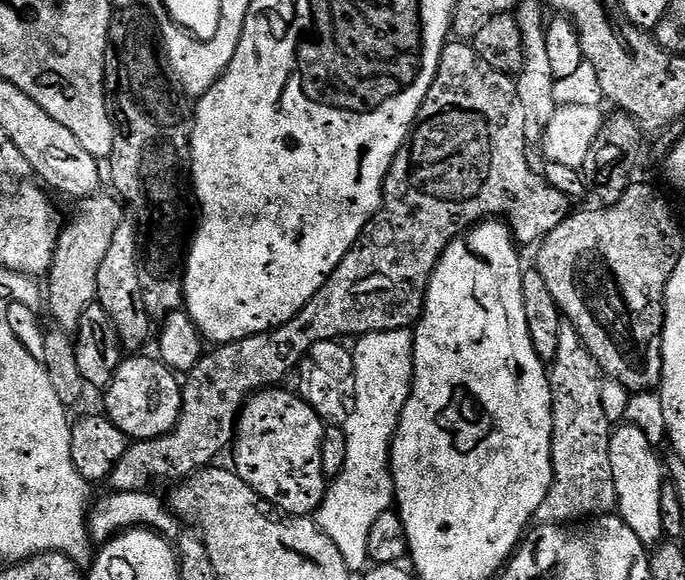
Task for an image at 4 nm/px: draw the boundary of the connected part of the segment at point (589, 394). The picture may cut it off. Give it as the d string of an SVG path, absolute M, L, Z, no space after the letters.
M571 326L560 329L558 348L550 361L552 391L552 481L534 517L537 525L571 524L611 513L616 491L608 469L610 425L602 414L602 373Z

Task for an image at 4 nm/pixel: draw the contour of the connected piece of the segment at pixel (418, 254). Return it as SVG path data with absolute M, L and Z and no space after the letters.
M449 42L445 44L442 50L442 58L440 65L436 70L436 77L422 102L418 114L416 115L417 123L411 129L410 135L400 148L399 152L392 157L392 165L388 170L388 176L384 179L382 187L382 207L378 215L373 219L371 224L364 228L364 233L356 239L356 247L351 248L346 254L346 258L342 258L342 262L335 270L328 275L328 280L322 286L322 290L318 290L318 294L314 294L314 298L310 298L310 302L306 302L306 306L302 306L302 310L298 315L285 324L280 324L276 328L269 328L268 331L262 334L254 334L250 338L242 338L235 340L229 344L221 344L213 347L212 352L205 351L201 355L200 360L188 371L183 377L182 387L180 388L180 421L170 429L166 435L159 436L153 440L138 440L128 445L128 452L122 454L122 458L116 464L116 468L112 471L110 477L110 488L114 492L143 492L151 489L152 483L160 484L163 480L172 480L171 482L179 482L187 480L201 468L207 468L213 463L212 460L224 447L227 449L230 444L230 435L233 433L234 425L240 415L241 408L244 407L245 400L250 396L255 396L261 390L267 390L281 383L280 379L287 374L288 371L295 369L300 361L304 359L311 349L312 344L322 343L326 341L339 341L342 336L352 336L351 338L359 338L368 332L385 332L386 330L398 330L399 328L411 329L413 325L420 319L420 313L424 306L424 291L428 289L428 279L432 276L432 272L436 265L440 263L440 255L448 249L449 244L456 239L457 236L463 236L465 232L471 230L474 225L479 224L481 220L489 218L506 218L506 223L514 233L514 240L517 245L523 244L535 245L537 242L544 239L550 234L550 230L554 230L554 226L562 226L562 222L570 214L570 198L562 193L557 192L549 186L547 181L532 173L532 168L528 165L527 152L530 151L530 145L523 138L522 118L520 118L520 110L517 106L515 97L515 81L513 77L506 72L494 70L494 66L485 63L483 59L476 53L475 47L468 42Z

